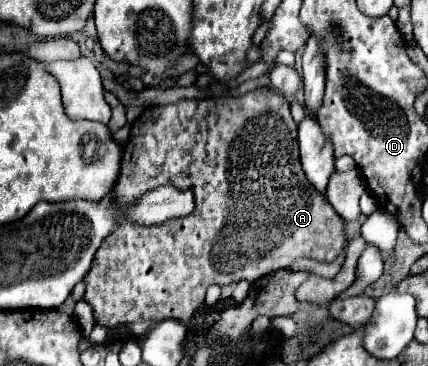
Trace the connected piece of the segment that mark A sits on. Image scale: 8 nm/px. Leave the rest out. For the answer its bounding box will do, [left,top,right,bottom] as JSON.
[83,87,345,339]

